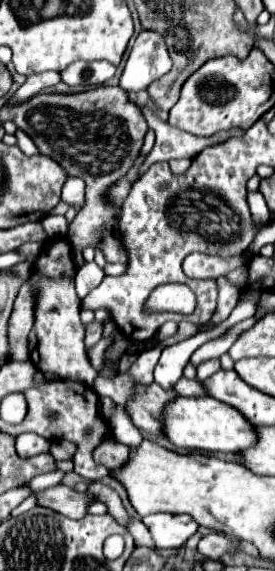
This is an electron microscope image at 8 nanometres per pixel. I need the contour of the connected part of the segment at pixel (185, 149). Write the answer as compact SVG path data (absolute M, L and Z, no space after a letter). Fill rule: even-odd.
M140 105L142 113L146 115L146 121L148 125L154 129L156 133L156 145L154 149L150 151L146 158L146 161L140 168L140 175L142 176L156 161L170 161L170 159L192 159L196 153L200 153L204 147L208 145L214 145L214 143L222 143L226 141L226 137L220 133L220 135L214 135L214 137L196 137L196 135L190 135L182 129L176 129L164 121L160 121L156 115L150 113L148 107Z

